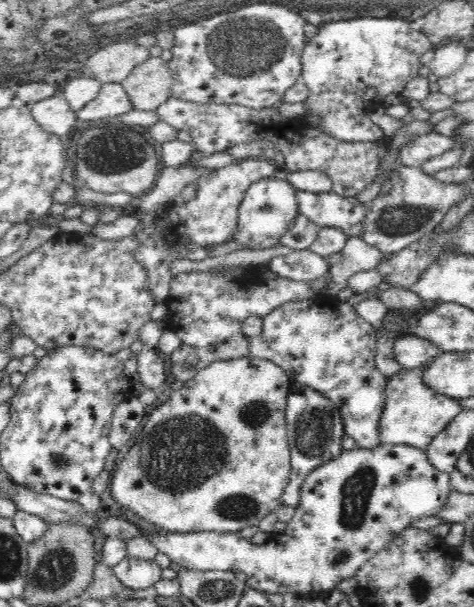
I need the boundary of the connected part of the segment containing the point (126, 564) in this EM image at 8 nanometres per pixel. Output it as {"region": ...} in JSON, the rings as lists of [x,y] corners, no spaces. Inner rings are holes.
{"region":[[[127,557],[112,566],[115,576],[129,588],[145,589],[154,586],[161,580],[162,570],[154,560]]]}

